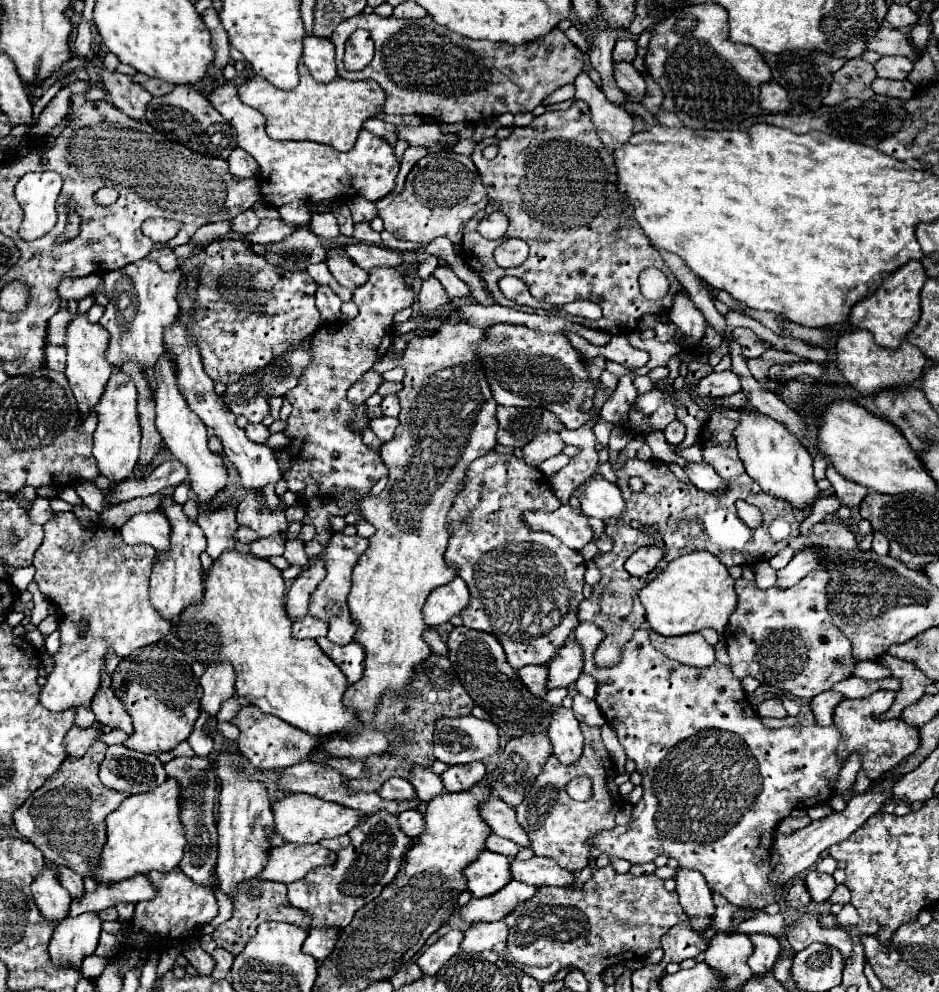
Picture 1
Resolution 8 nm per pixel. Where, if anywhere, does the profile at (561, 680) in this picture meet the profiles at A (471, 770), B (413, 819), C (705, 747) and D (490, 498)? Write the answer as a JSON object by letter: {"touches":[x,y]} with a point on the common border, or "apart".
{"A":"apart","B":"apart","C":{"touches":[581,652]},"D":{"touches":[558,650]}}

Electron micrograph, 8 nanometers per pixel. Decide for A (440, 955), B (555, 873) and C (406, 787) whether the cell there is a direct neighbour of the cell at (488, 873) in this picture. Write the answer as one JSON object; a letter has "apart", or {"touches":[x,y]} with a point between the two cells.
{"A":"apart","B":{"touches":[510,869]},"C":"apart"}

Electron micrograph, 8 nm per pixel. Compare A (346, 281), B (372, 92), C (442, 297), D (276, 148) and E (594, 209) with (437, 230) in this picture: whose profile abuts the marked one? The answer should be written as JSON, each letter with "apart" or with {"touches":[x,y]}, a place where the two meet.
{"A":"apart","B":"apart","C":"apart","D":{"touches":[382,196]},"E":{"touches":[485,192]}}

